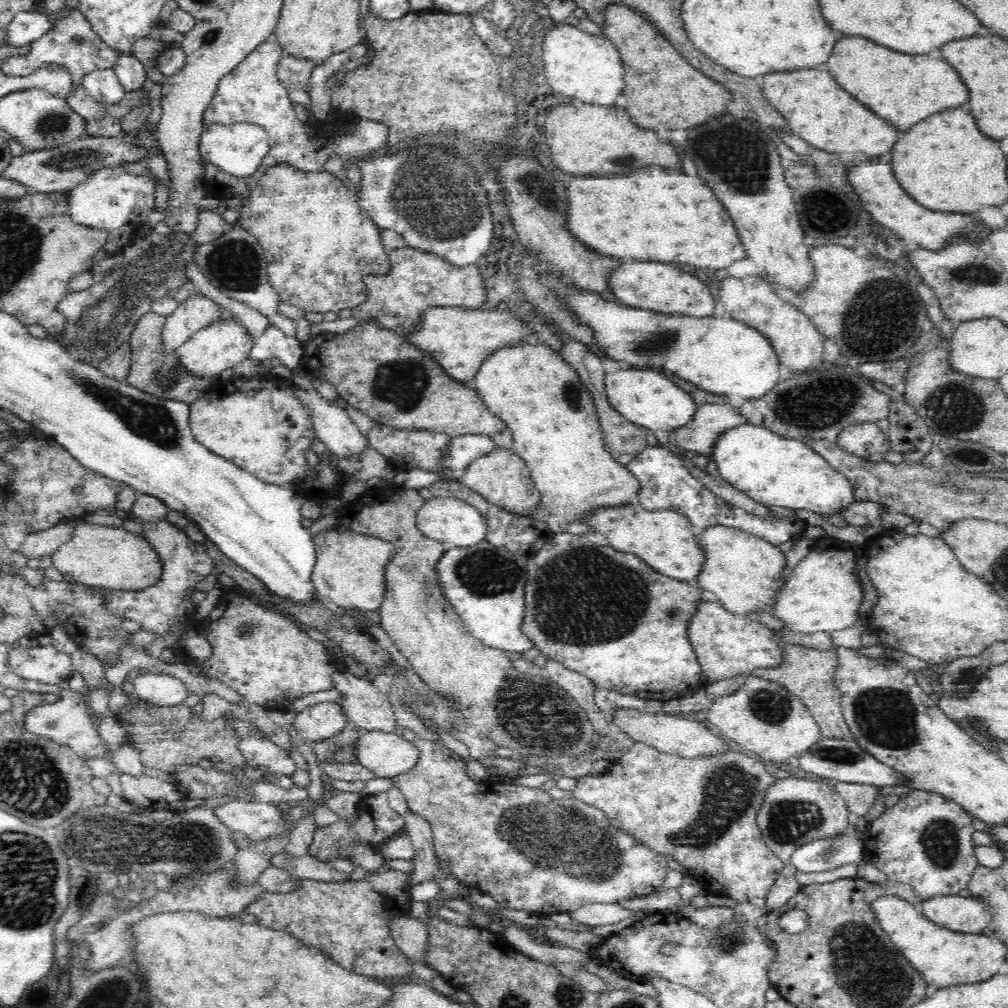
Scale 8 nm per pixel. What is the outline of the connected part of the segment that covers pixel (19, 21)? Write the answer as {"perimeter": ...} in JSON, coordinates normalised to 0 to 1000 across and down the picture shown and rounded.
{"perimeter":[[[43,9],[19,12],[8,26],[4,44],[20,46],[38,40],[52,30],[53,19]]]}

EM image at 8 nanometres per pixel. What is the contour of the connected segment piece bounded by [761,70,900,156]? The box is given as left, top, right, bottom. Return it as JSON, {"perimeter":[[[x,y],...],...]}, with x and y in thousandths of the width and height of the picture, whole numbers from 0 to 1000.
{"perimeter":[[[774,71],[768,75],[758,75],[755,87],[762,103],[766,103],[782,119],[784,127],[813,149],[827,153],[857,151],[863,155],[875,155],[881,153],[891,141],[893,129],[877,117],[865,113],[857,103],[837,91],[823,71]]]}

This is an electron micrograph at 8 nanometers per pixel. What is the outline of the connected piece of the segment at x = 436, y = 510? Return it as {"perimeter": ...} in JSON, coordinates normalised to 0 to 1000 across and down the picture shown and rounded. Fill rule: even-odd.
{"perimeter":[[[429,493],[423,496],[413,510],[413,520],[421,532],[431,537],[446,538],[450,542],[470,542],[482,536],[484,517],[470,501],[458,495]]]}

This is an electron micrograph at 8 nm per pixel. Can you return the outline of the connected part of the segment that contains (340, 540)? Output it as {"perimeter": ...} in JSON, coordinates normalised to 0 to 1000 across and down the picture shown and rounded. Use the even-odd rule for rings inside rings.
{"perimeter":[[[322,526],[311,531],[313,558],[308,576],[313,587],[325,592],[331,600],[357,606],[376,606],[380,599],[384,582],[384,563],[393,552],[393,542],[385,536],[355,530],[349,526]]]}

